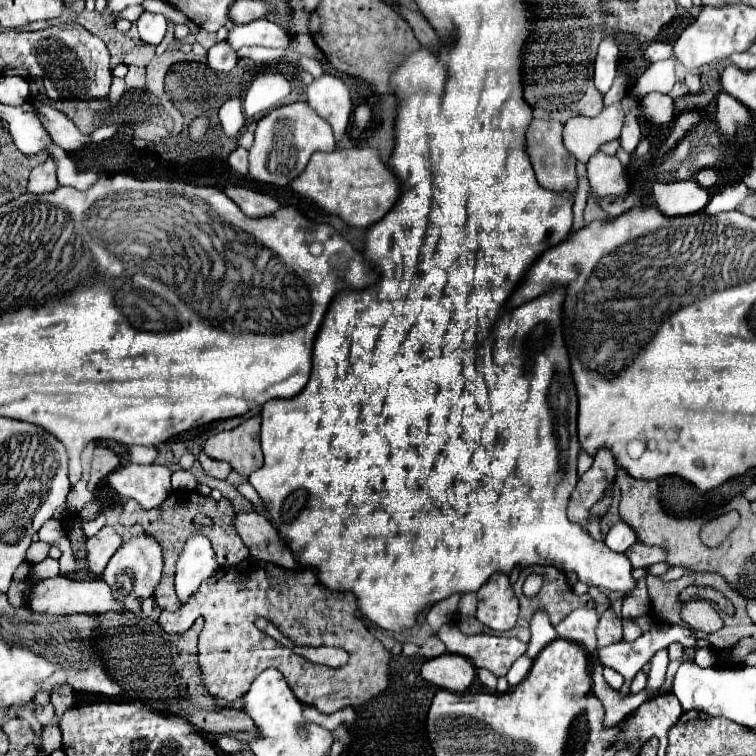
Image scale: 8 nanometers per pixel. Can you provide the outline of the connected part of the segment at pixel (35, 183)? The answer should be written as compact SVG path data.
M49 158L43 164L35 166L31 170L29 176L29 184L27 184L27 192L31 194L47 194L51 190L55 190L57 184L57 176L55 176L55 162Z

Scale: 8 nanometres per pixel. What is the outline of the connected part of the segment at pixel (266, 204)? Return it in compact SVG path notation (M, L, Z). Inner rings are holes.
M229 186L225 188L225 194L237 202L237 206L251 218L259 218L265 214L273 214L279 208L279 202L269 196L269 194L261 194L243 186Z

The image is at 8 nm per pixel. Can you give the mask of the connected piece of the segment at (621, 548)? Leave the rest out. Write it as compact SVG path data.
M617 522L615 526L611 526L611 530L605 536L605 544L613 550L613 552L625 552L629 546L633 546L637 542L635 530L631 526L627 526L625 522Z

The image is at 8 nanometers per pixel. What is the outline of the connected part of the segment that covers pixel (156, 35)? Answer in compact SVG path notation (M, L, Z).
M145 12L139 20L137 20L137 30L139 30L139 36L145 44L161 44L161 40L165 38L165 32L167 32L167 18L163 14L151 14L151 12Z

